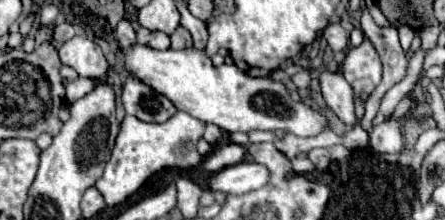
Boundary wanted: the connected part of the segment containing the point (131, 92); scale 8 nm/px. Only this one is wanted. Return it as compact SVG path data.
M127 77L127 83L123 85L123 105L129 115L145 123L163 123L177 111L167 97L151 91L151 87L131 77Z

